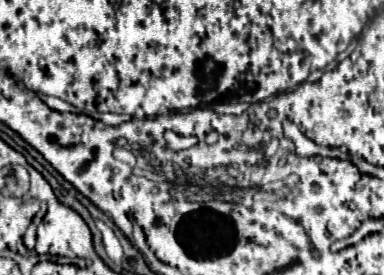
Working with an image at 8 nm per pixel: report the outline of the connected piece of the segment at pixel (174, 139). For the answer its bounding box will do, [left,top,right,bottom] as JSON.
[164,130,198,151]

